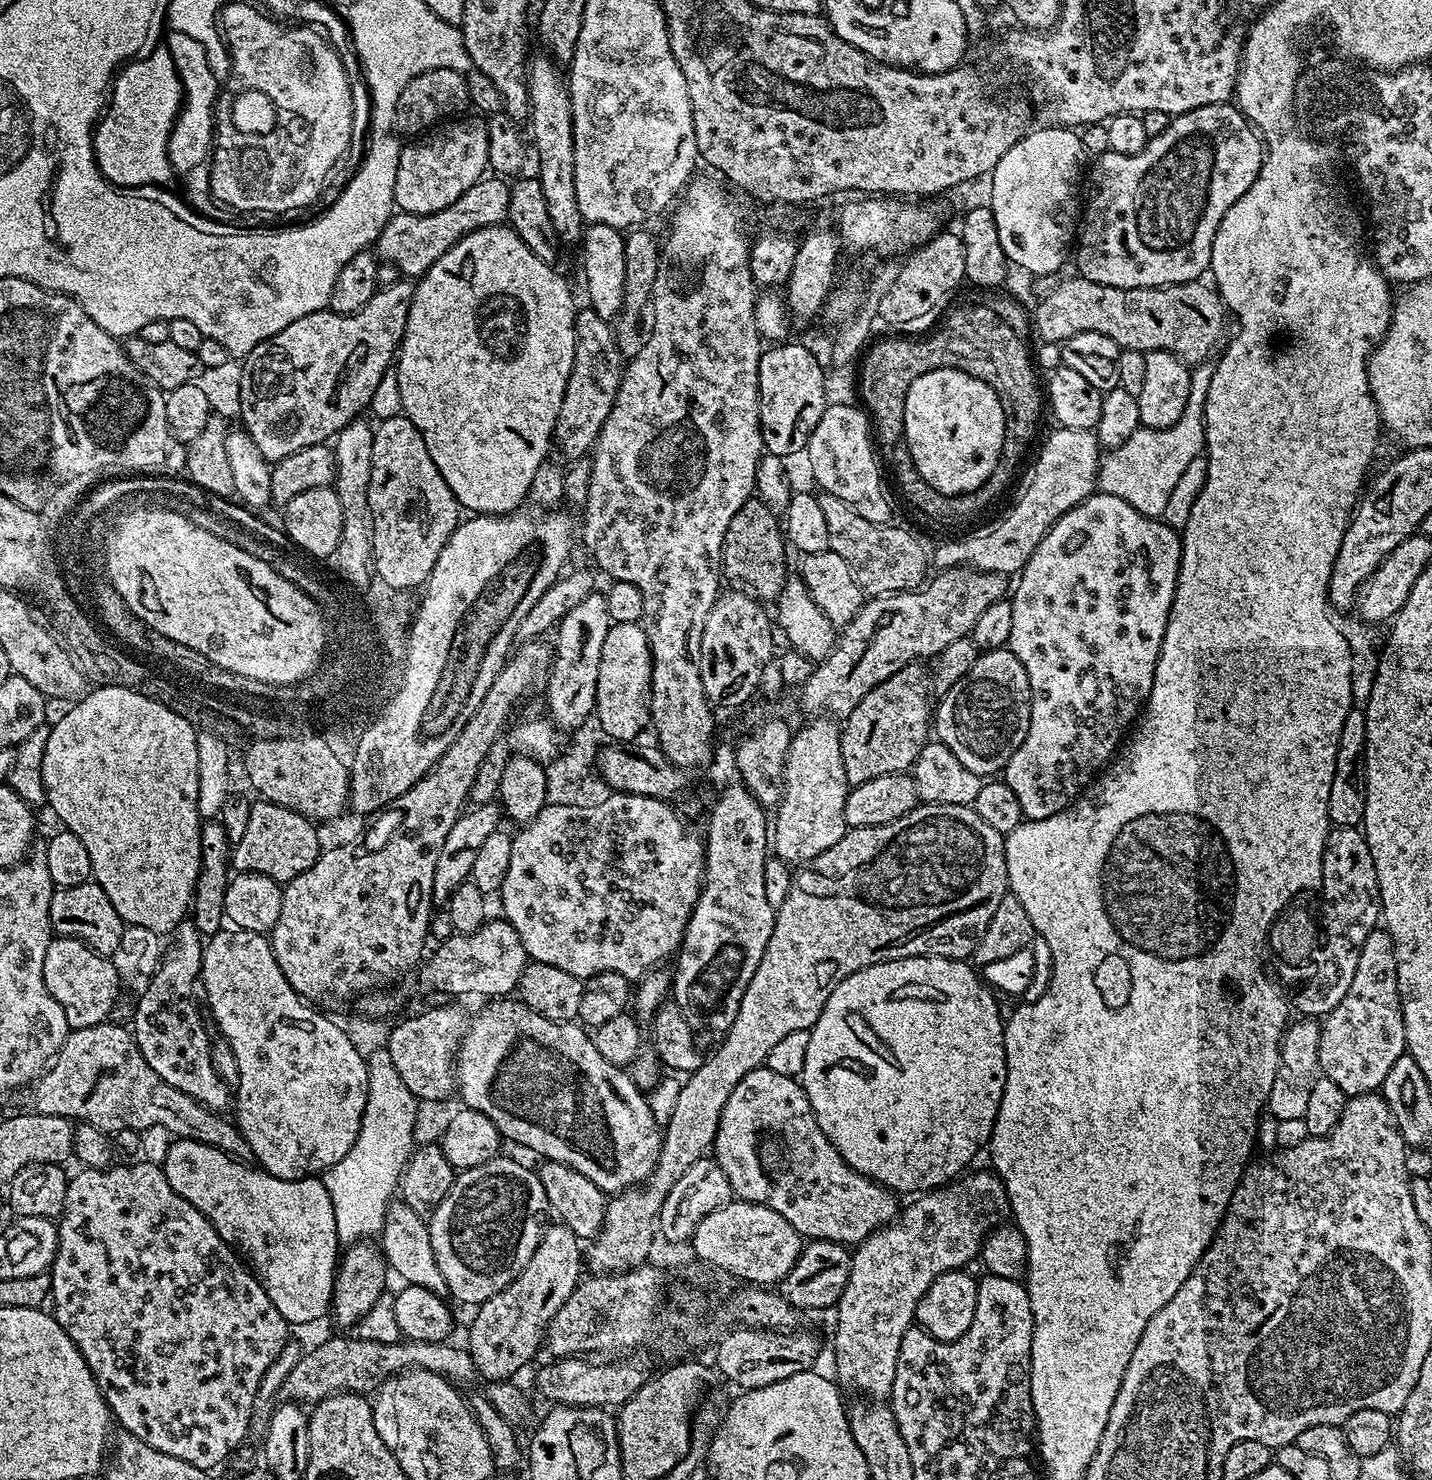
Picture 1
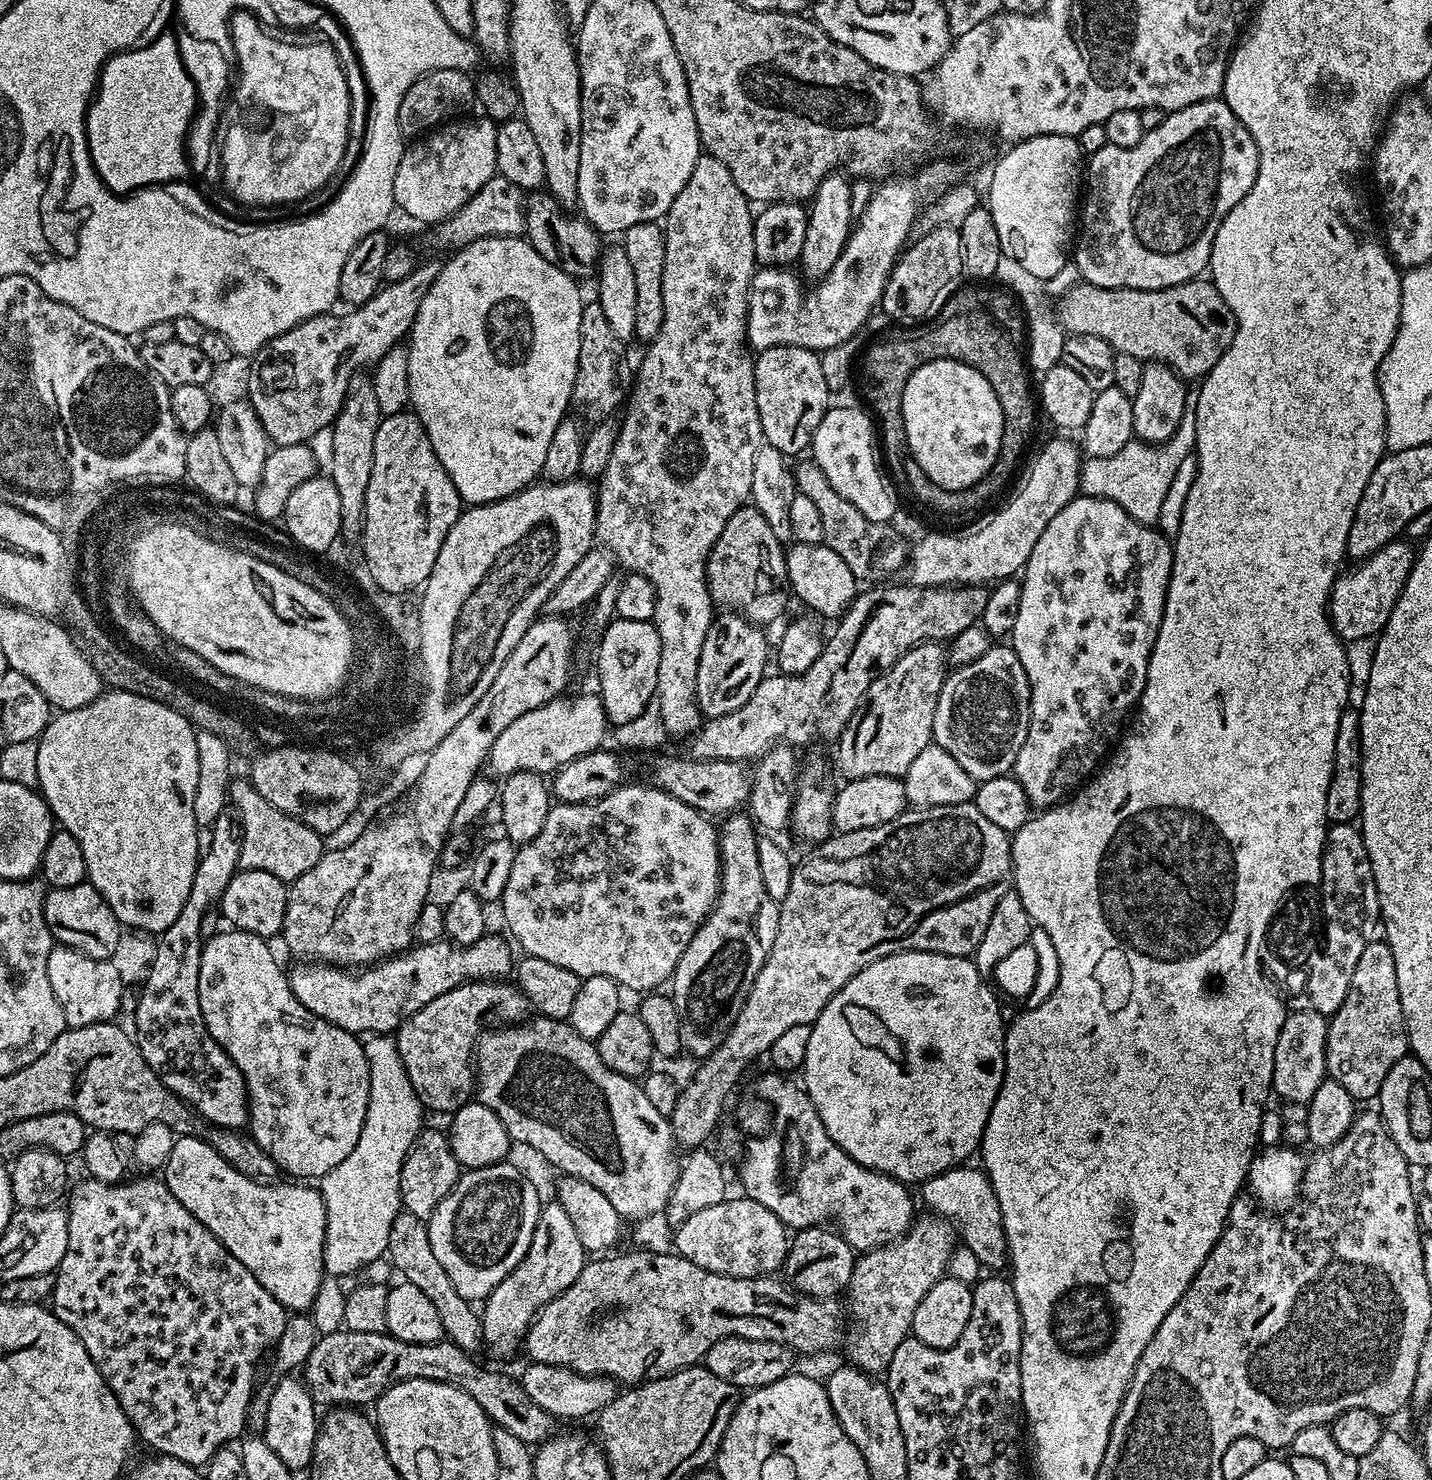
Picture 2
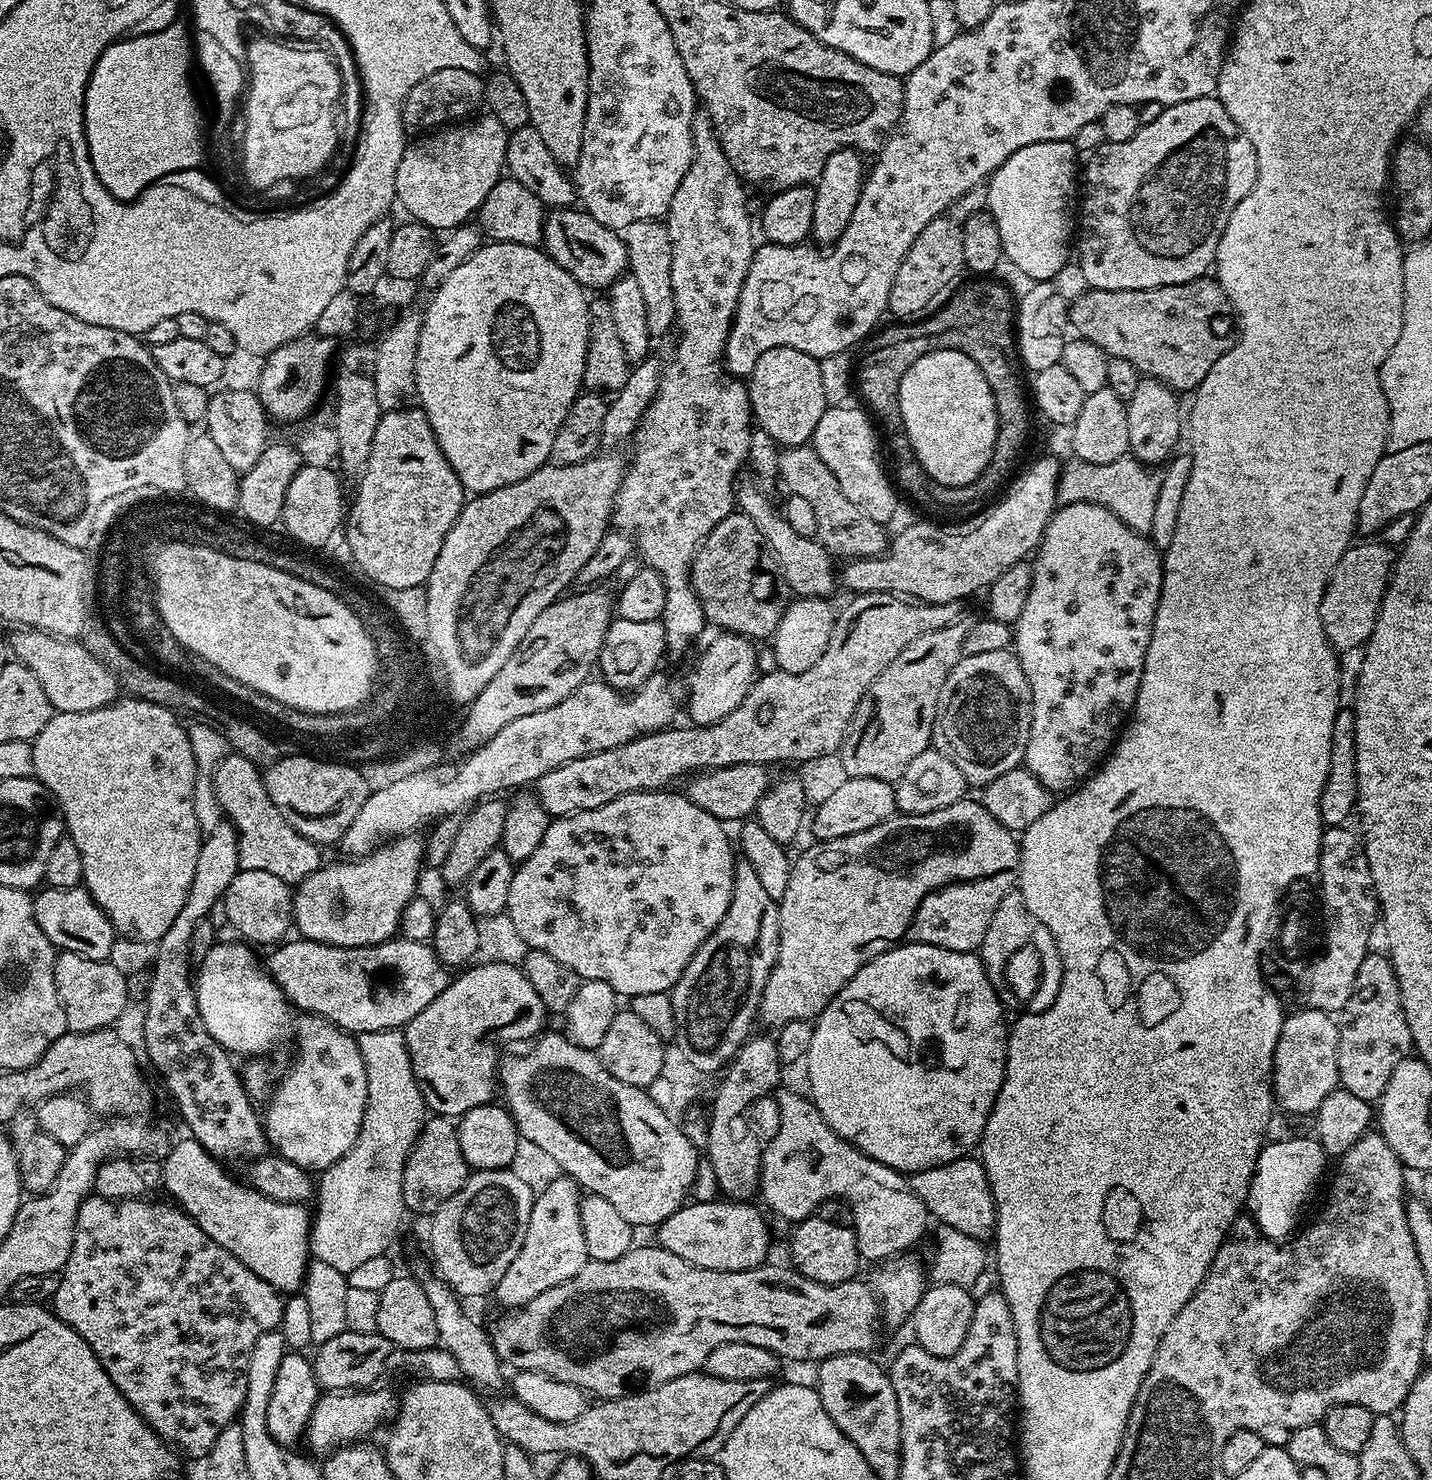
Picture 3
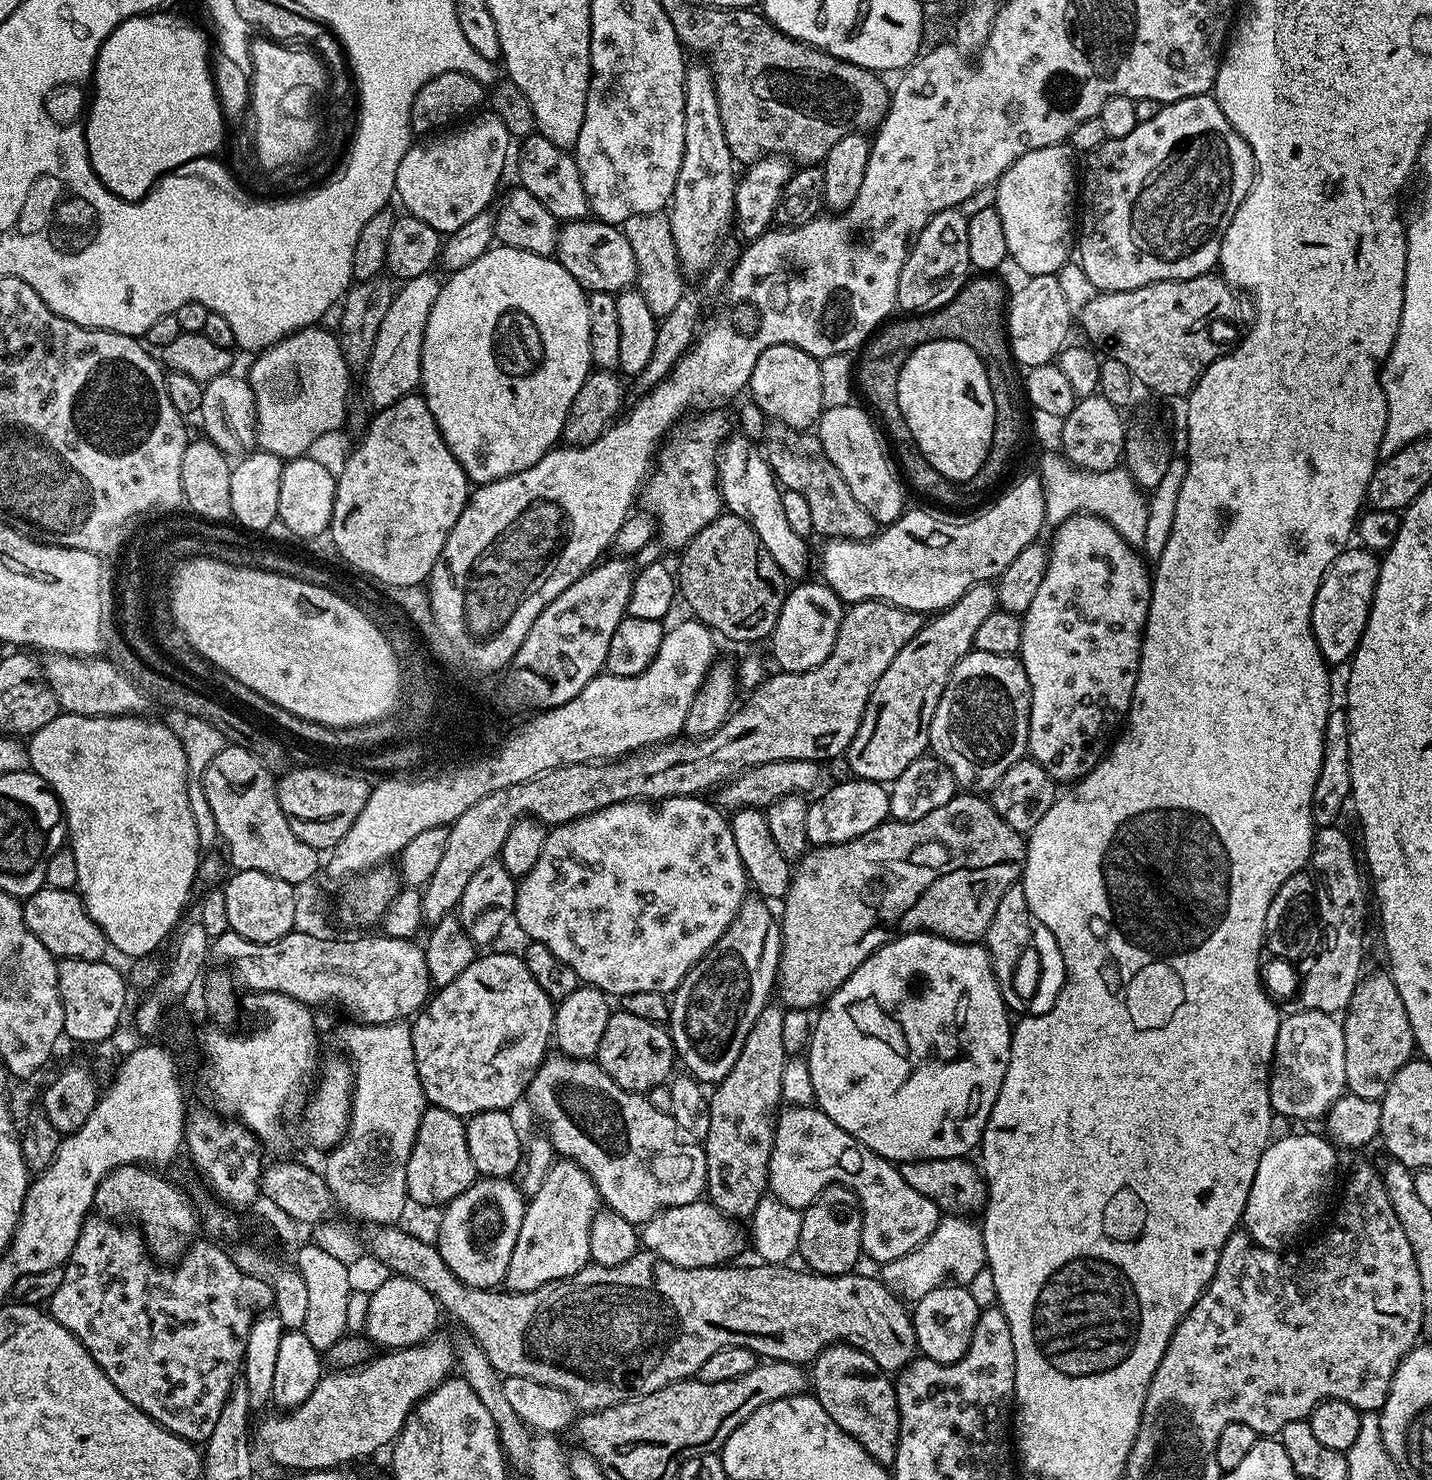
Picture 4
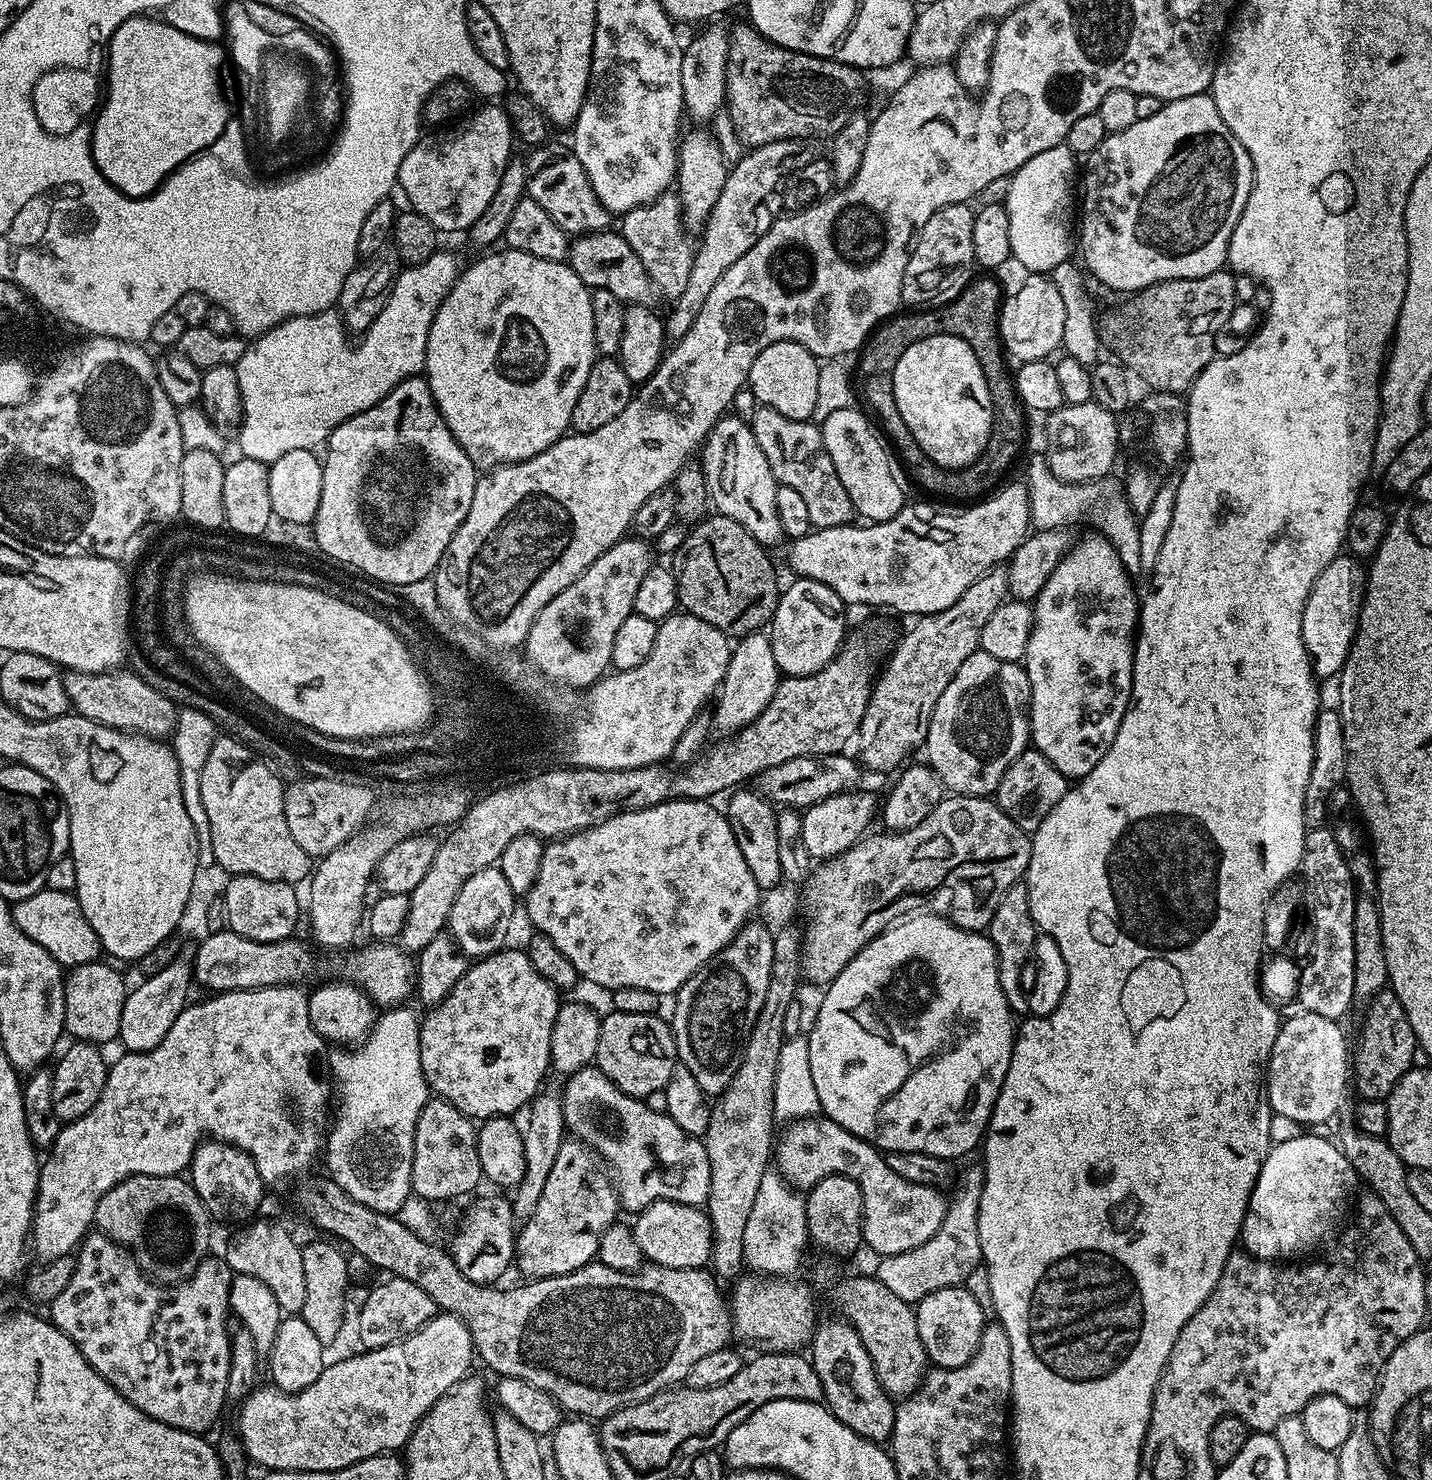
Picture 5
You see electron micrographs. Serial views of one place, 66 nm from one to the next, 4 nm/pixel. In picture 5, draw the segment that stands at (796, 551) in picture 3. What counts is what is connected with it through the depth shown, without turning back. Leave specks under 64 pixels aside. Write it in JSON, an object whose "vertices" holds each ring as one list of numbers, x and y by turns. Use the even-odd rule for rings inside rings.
{"vertices":[[725,414,716,421,715,426,708,431,706,443,702,448,704,464,702,471,704,483,708,486,708,498,719,515,734,518,738,526,742,526,758,543,773,546,782,540,784,531,782,522,778,522,778,485,774,474,770,470,770,462,766,462,766,454,762,454,762,446,758,446,758,438,754,438,752,426,749,421,741,420,736,414]]}

